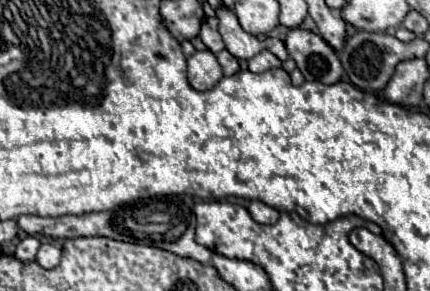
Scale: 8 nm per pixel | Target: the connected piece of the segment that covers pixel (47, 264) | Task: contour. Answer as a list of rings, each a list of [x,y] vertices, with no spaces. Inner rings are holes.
[[[41,244],[35,260],[43,268],[55,268],[59,264],[59,254],[61,254],[59,246],[55,246],[55,244]]]

